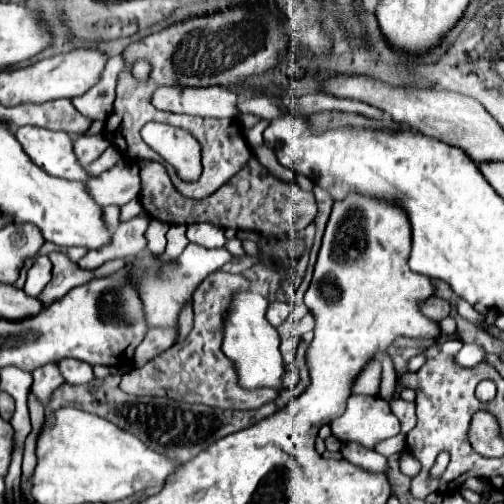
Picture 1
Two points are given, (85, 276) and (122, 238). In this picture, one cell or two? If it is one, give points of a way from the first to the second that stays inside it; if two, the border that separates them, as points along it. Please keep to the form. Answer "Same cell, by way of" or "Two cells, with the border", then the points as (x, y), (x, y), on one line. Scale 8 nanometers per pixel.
Two cells, with the border (78, 263), (83, 269), (95, 270), (96, 268), (103, 267), (103, 265), (106, 262), (115, 259), (130, 260)

